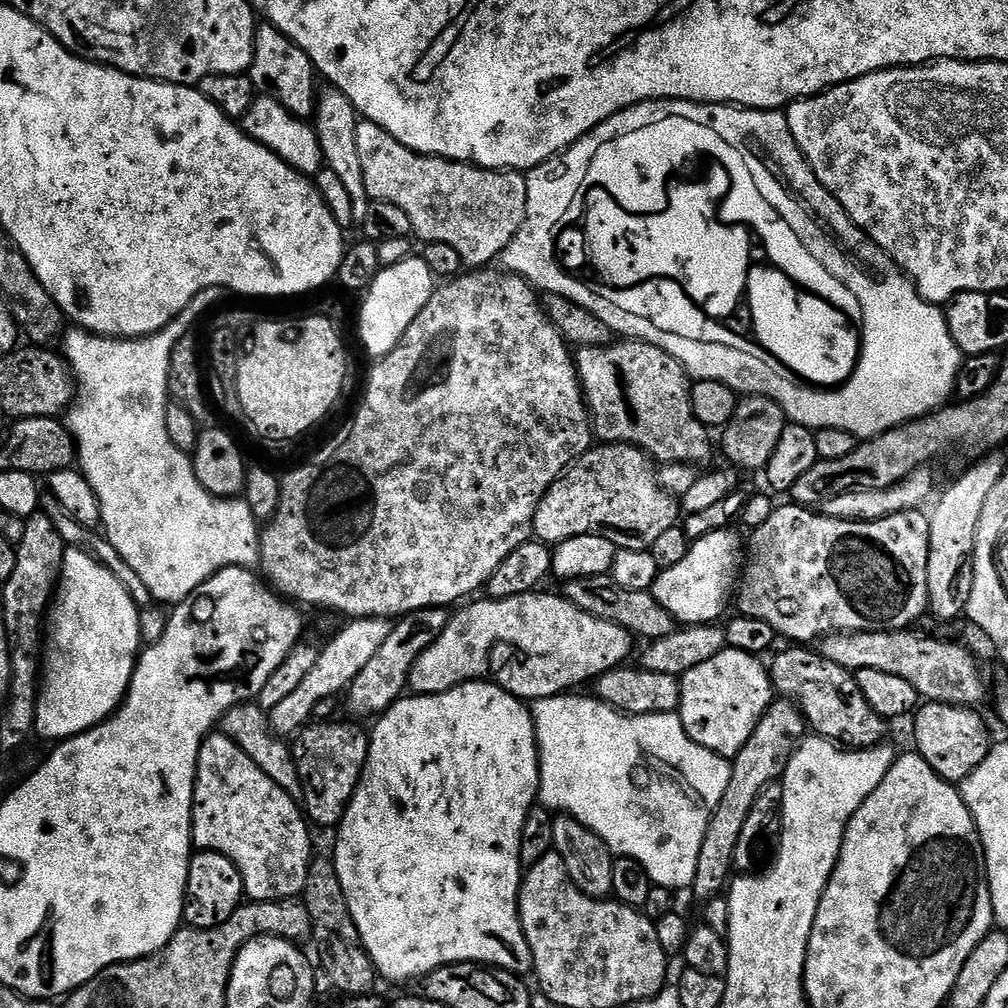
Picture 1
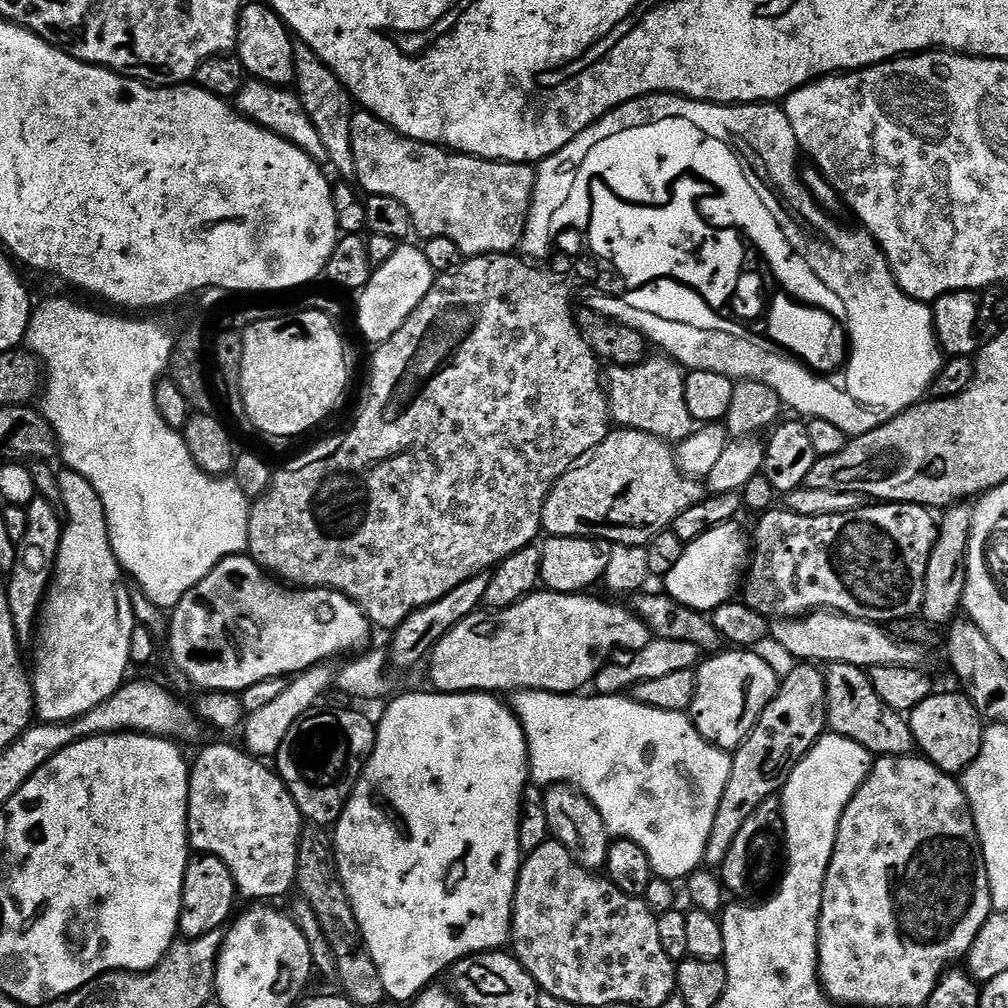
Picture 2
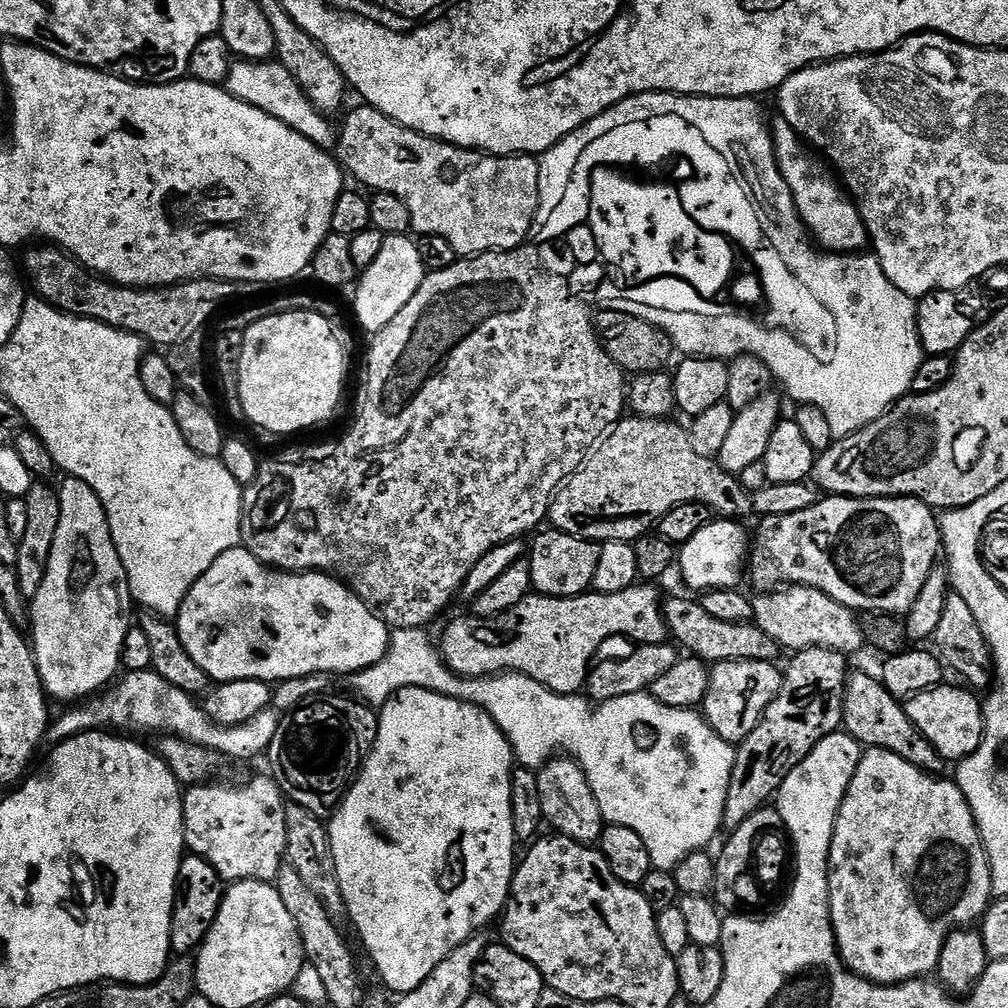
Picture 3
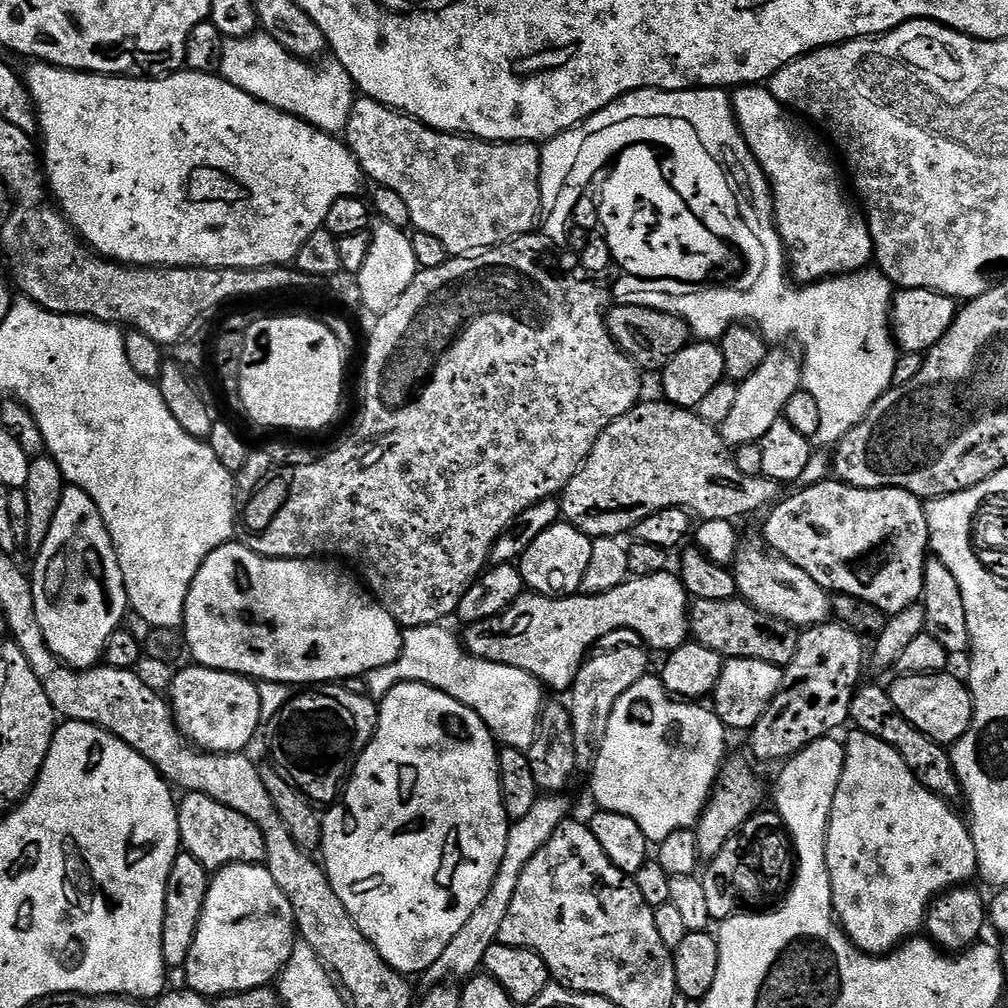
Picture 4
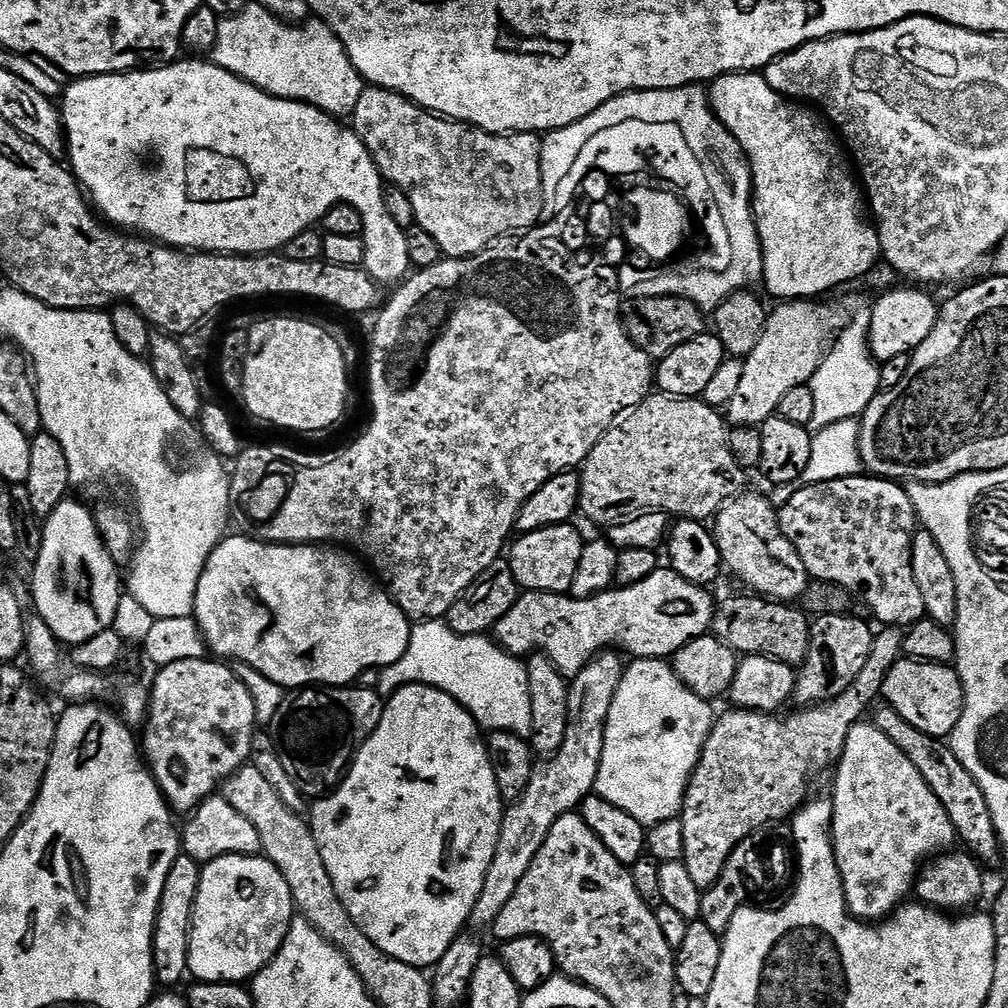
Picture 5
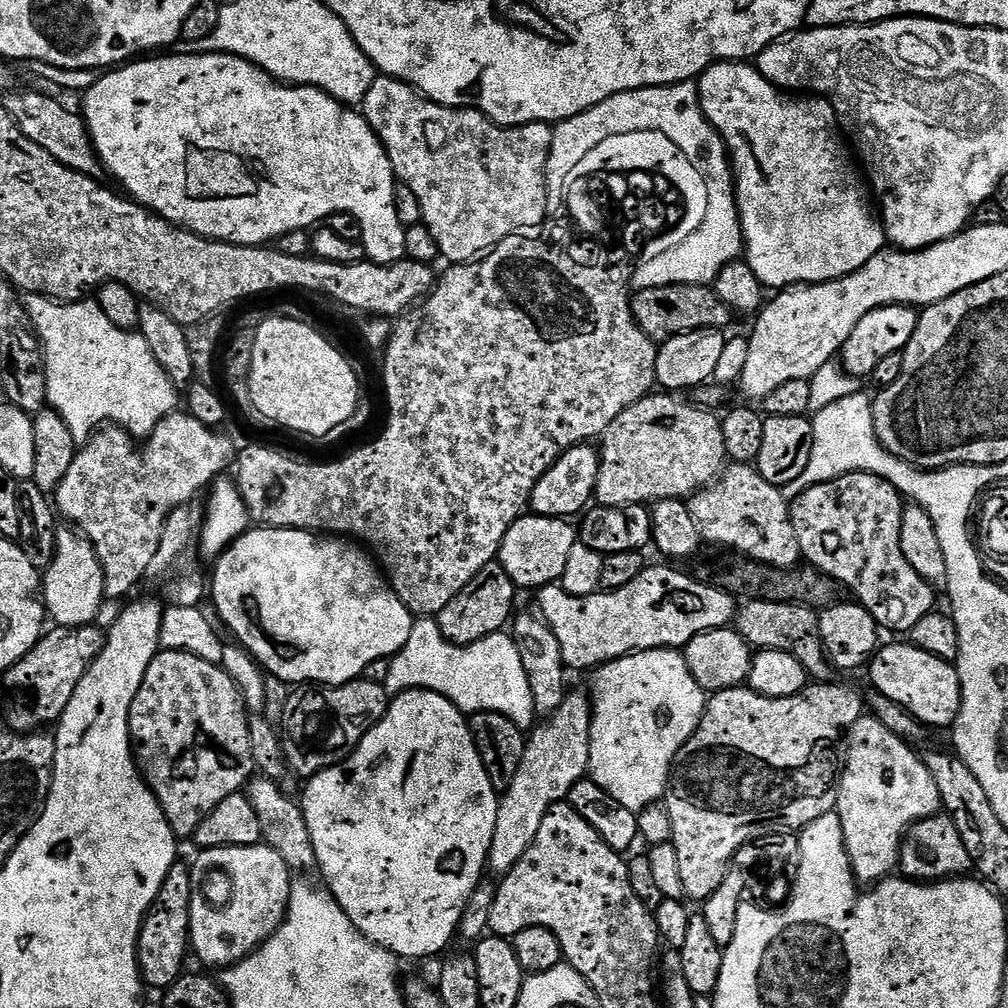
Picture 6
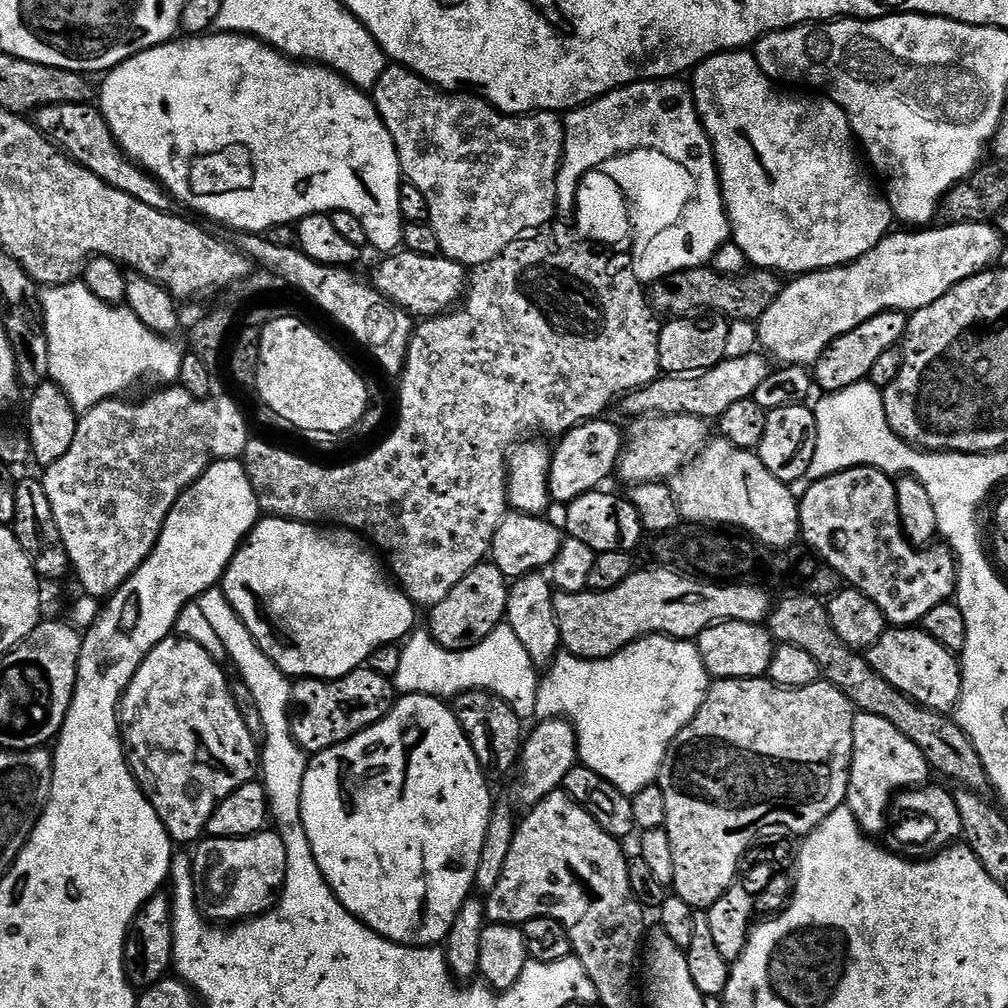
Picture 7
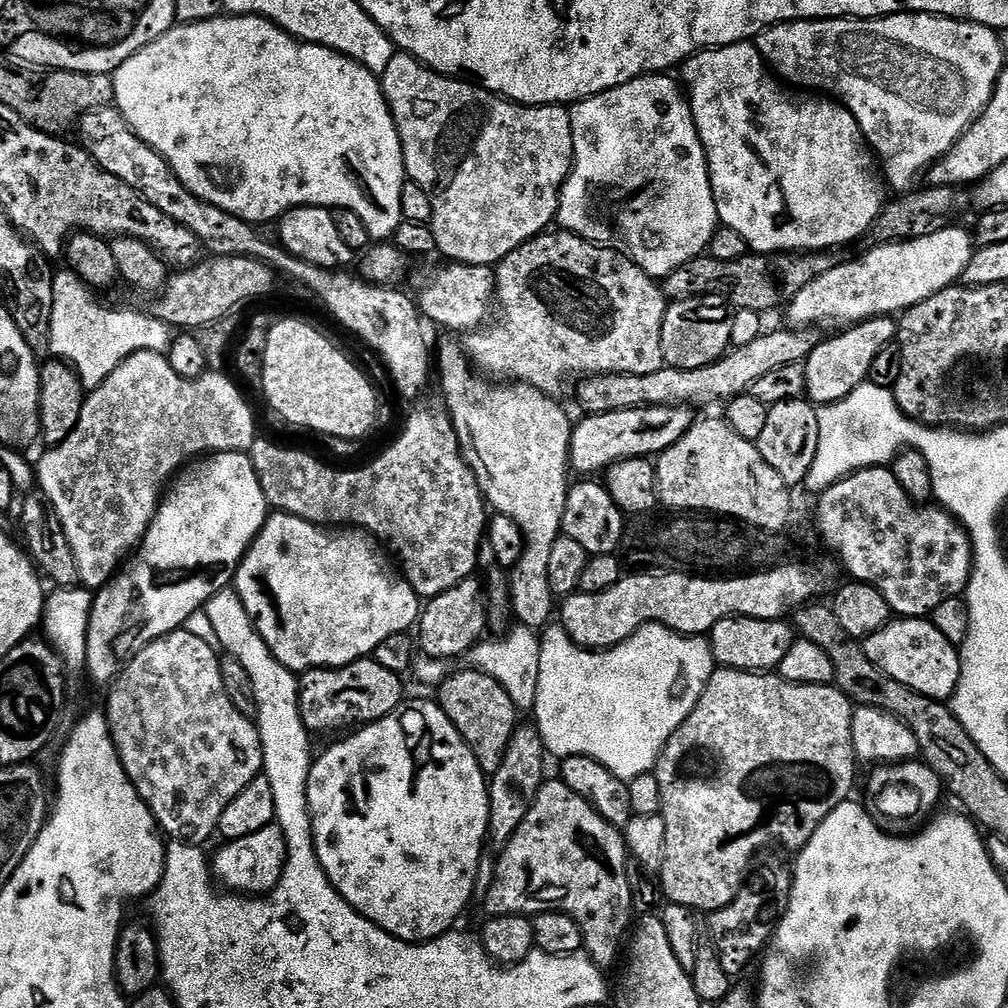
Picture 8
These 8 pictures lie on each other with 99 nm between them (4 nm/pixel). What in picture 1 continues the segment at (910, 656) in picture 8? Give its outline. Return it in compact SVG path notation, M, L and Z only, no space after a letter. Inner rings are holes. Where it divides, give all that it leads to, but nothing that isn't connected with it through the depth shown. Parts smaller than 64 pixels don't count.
M924 702L915 713L916 744L915 751L924 757L926 763L934 769L943 780L959 782L964 780L986 758L990 747L988 724L979 716L975 707L960 708L957 704L933 704Z

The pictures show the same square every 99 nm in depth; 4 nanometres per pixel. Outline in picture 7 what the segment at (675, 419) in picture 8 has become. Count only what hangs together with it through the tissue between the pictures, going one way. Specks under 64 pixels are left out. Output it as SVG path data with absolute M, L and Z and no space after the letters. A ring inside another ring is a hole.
M608 418L586 420L559 437L557 448L552 452L552 465L548 475L548 495L560 506L566 506L574 498L587 492L595 492L608 475L617 471L620 453L624 451L625 433L620 432Z

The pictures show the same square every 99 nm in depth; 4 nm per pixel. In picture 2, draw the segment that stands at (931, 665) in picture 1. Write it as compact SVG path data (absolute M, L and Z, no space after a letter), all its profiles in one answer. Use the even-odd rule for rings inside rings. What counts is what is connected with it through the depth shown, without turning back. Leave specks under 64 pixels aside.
M813 610L795 618L780 618L771 625L770 636L777 640L796 662L819 662L821 665L849 664L865 670L878 666L902 664L907 668L921 663L925 649L919 644L901 642L887 627L870 620L859 620L831 610Z

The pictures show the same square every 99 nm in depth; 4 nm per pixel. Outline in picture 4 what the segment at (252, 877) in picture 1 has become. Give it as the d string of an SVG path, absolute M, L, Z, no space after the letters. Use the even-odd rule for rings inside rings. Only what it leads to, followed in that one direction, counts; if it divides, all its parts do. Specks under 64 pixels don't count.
M189 792L179 801L180 843L183 851L190 853L202 866L219 870L227 864L258 864L265 859L264 833L238 810L230 810L222 802L214 802L201 792Z

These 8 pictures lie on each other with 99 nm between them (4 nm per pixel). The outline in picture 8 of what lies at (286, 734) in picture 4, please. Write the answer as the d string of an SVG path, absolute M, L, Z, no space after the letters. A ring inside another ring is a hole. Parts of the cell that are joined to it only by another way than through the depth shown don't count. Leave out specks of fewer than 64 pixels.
M374 658L355 660L341 668L309 668L299 677L300 717L309 733L336 732L343 724L363 726L381 720L406 699L401 673L378 666Z

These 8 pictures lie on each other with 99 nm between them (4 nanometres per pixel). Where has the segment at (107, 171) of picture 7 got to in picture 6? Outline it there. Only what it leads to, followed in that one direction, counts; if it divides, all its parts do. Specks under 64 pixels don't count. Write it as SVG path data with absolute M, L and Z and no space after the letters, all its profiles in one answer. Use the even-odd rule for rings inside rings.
M8 90L3 93L2 106L10 114L10 118L46 154L53 156L59 164L66 166L75 172L81 172L84 176L99 177L102 165L99 156L96 155L96 147L92 144L92 135L88 132L88 126L84 123L83 115L79 111L71 112L64 108L63 99L55 96L47 96L44 92L16 92Z

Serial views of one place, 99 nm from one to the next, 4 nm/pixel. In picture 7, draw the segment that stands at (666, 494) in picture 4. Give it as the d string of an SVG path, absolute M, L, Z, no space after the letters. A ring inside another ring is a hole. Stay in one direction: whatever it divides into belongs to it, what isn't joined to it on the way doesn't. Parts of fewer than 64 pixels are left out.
M653 414L631 421L626 428L624 451L620 453L618 476L628 486L671 481L710 442L709 421L701 416L662 416Z

